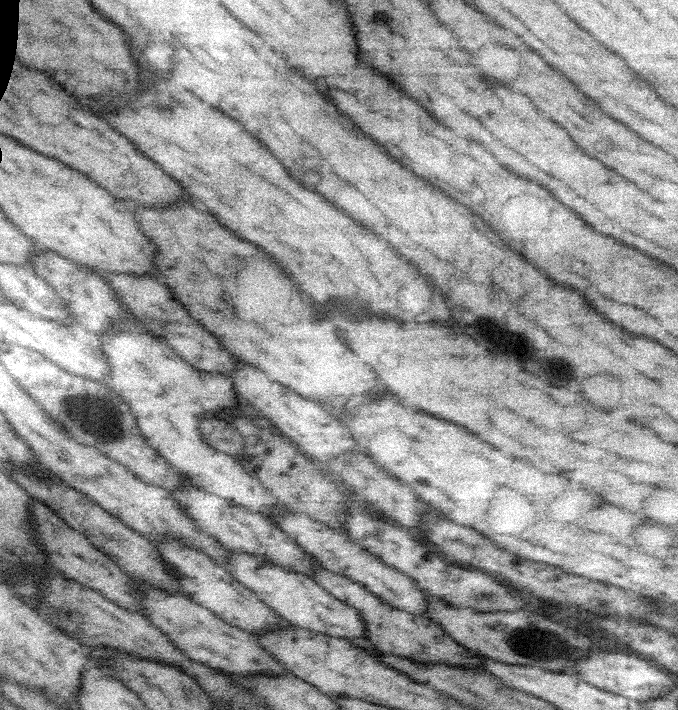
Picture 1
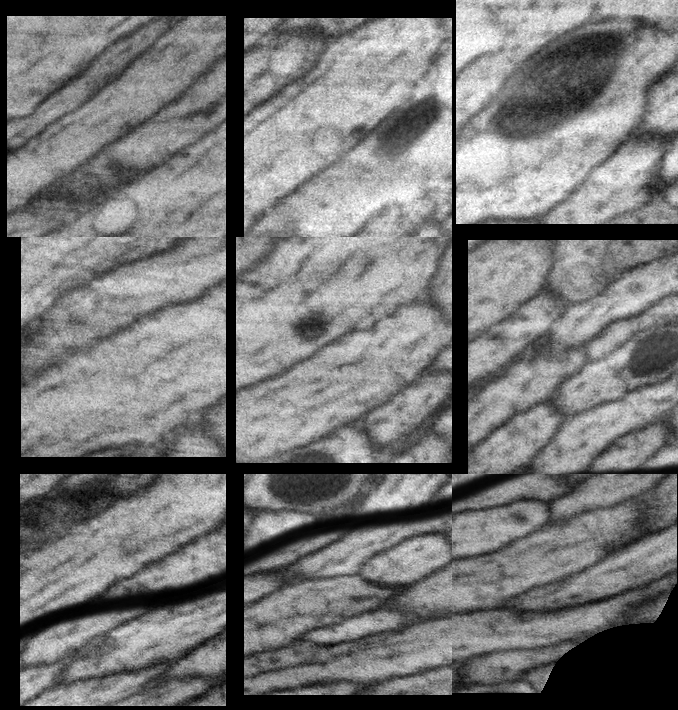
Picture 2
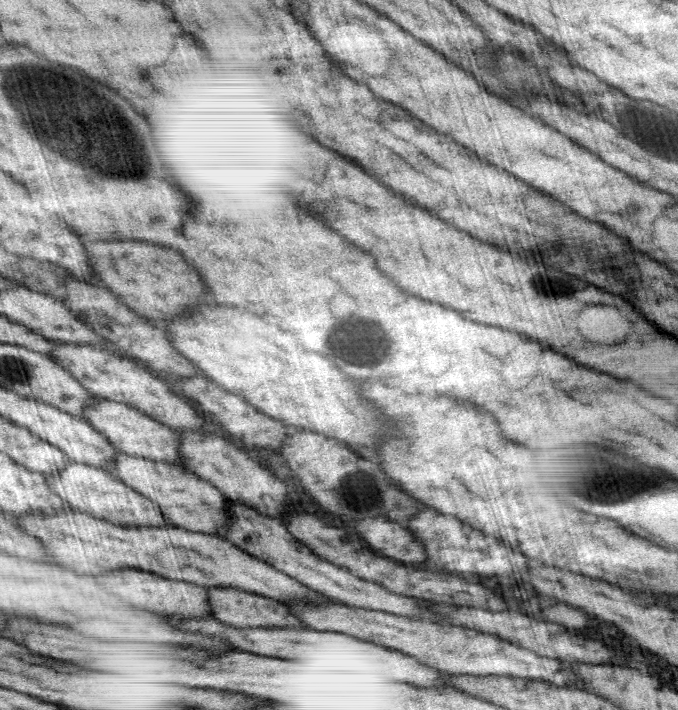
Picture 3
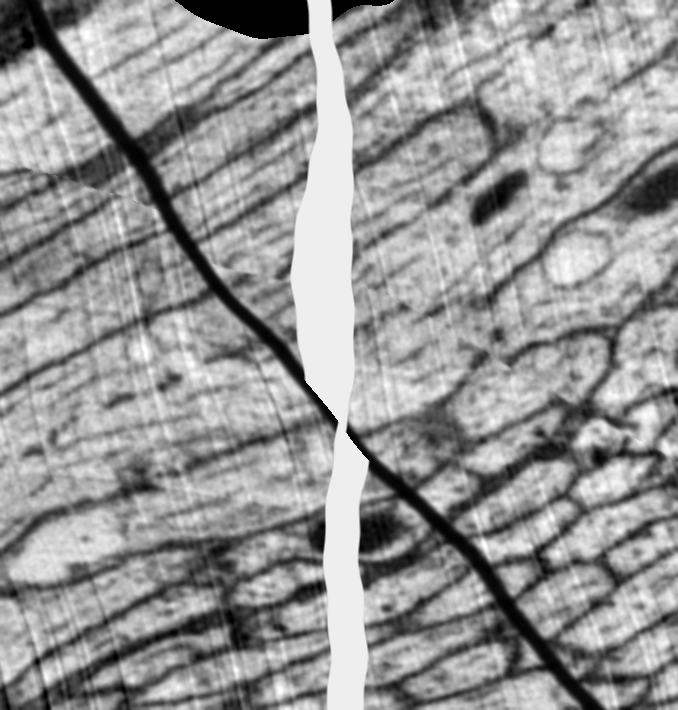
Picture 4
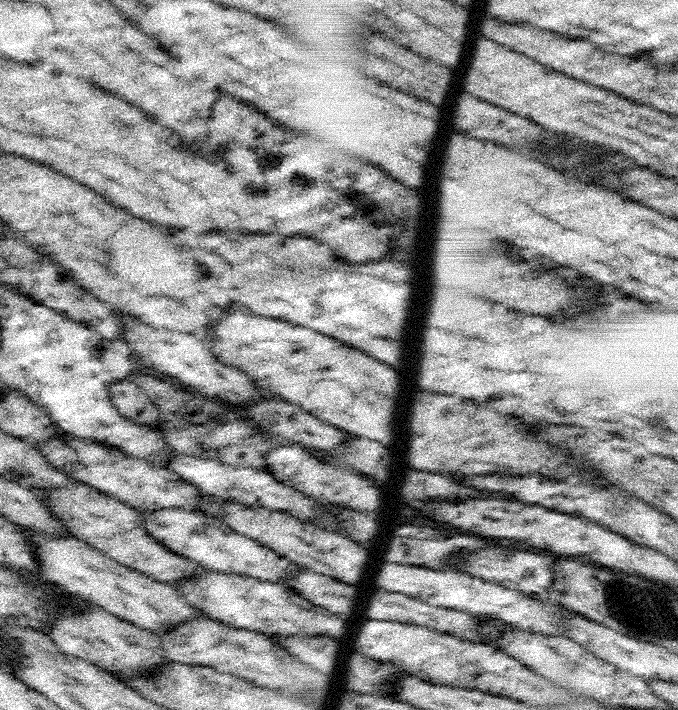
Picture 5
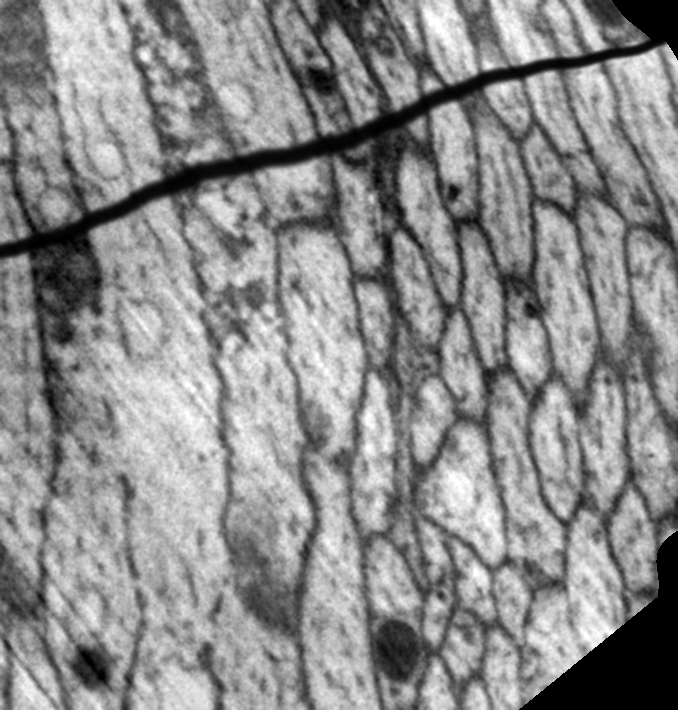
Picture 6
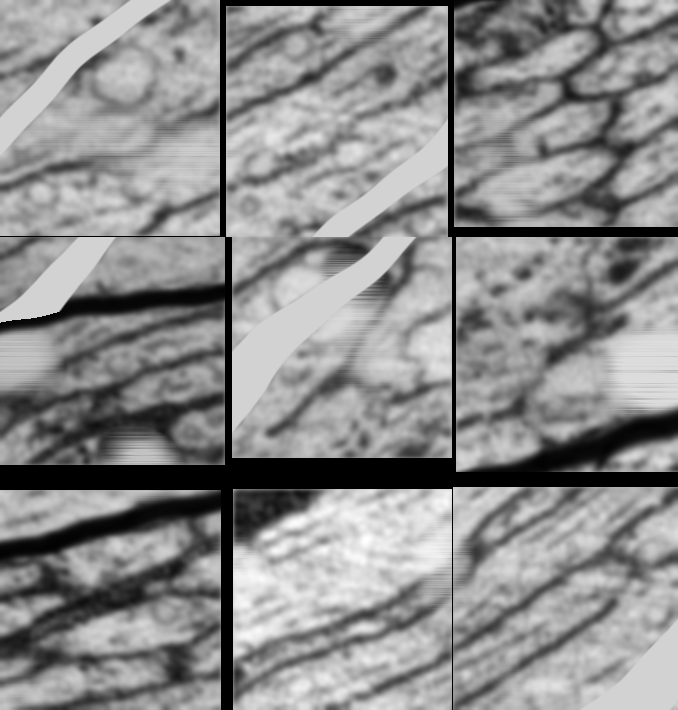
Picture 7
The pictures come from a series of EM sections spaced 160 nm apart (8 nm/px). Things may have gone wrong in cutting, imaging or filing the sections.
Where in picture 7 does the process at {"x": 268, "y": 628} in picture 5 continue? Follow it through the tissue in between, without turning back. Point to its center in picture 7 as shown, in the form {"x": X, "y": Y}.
{"x": 528, "y": 187}

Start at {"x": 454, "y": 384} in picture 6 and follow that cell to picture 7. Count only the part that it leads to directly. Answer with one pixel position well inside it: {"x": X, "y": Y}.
{"x": 559, "y": 54}

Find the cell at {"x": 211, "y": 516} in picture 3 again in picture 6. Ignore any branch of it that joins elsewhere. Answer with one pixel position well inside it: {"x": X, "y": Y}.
{"x": 452, "y": 143}

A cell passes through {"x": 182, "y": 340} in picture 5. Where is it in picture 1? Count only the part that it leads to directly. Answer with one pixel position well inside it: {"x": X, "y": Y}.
{"x": 323, "y": 438}

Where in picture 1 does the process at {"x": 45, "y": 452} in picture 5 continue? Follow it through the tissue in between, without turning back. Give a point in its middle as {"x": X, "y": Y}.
{"x": 238, "y": 531}

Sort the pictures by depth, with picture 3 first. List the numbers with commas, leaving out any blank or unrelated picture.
3, 2, 4, 6, 7, 5, 1

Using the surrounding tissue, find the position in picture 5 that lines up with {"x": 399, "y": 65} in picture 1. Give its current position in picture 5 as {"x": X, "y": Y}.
{"x": 268, "y": 19}

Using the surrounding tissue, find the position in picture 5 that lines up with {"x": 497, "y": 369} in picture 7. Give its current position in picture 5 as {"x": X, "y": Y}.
{"x": 211, "y": 250}

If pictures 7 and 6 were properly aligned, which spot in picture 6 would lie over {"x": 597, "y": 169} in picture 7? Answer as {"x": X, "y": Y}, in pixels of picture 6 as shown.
{"x": 573, "y": 292}

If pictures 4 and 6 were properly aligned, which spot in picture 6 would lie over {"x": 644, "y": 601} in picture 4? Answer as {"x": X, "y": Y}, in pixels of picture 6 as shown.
{"x": 570, "y": 347}

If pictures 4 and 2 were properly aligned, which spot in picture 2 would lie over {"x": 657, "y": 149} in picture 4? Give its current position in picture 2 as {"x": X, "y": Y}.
{"x": 539, "y": 48}

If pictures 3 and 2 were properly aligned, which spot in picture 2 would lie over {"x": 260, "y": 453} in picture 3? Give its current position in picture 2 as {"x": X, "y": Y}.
{"x": 417, "y": 429}

